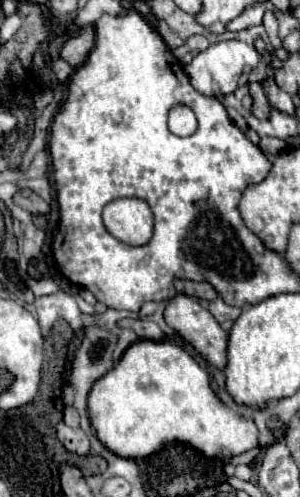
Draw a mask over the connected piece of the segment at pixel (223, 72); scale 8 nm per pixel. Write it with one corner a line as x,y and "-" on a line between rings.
228,40
228,42
218,42
212,44
208,50
196,54
196,58
192,58
192,62
186,66
186,74
192,82
192,86
204,94
204,96
212,96
212,98
222,98
232,94
238,88
238,78
242,74
248,74
252,68
256,68
260,62
260,54
256,52
254,46
240,42
240,40

